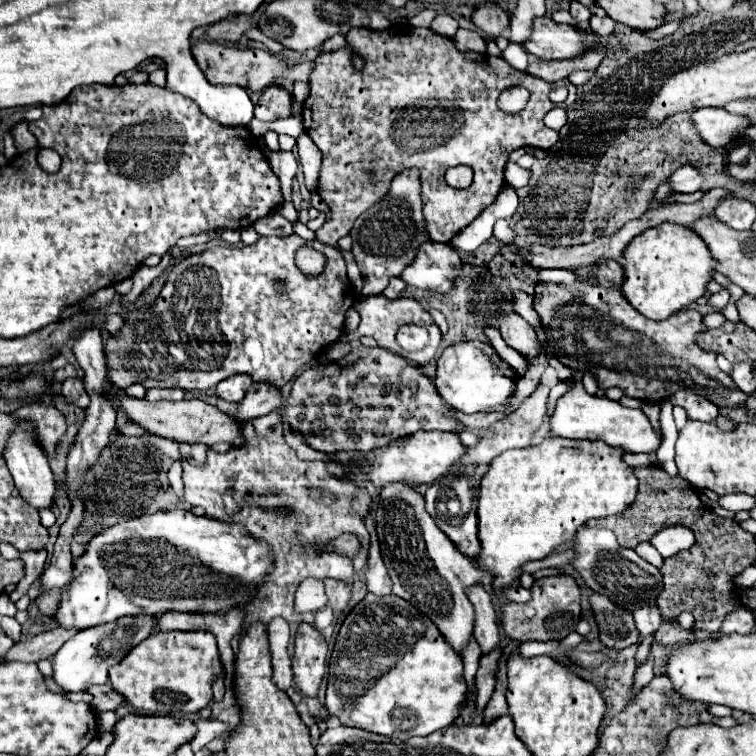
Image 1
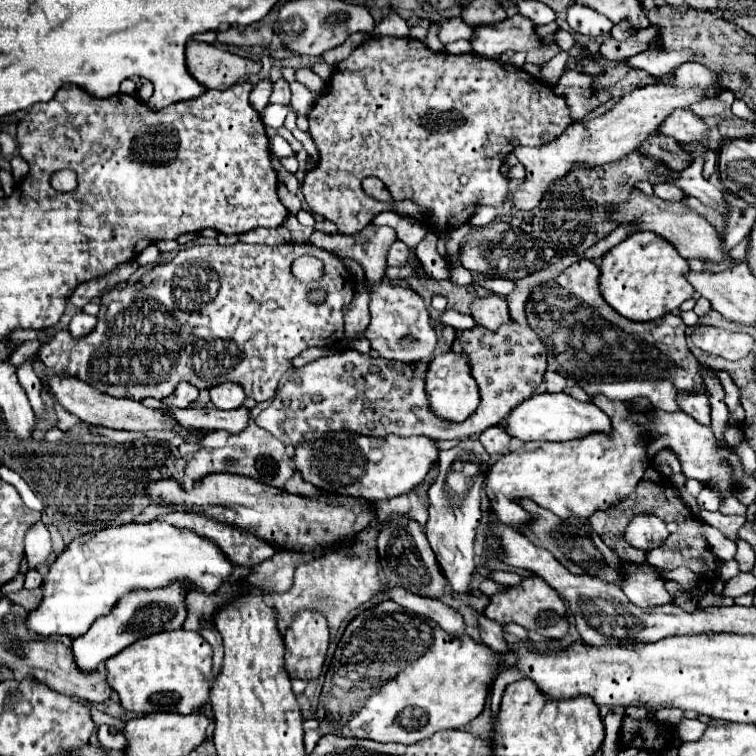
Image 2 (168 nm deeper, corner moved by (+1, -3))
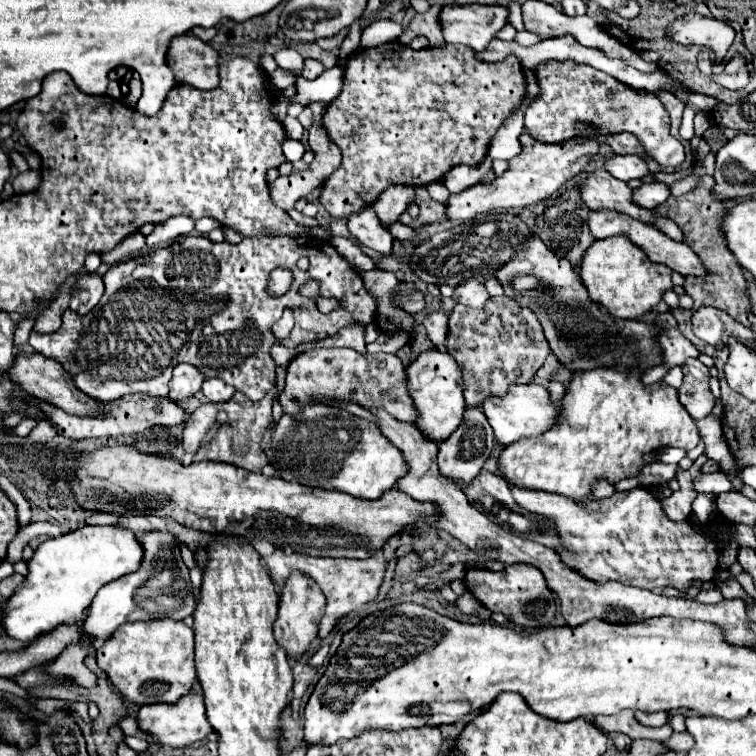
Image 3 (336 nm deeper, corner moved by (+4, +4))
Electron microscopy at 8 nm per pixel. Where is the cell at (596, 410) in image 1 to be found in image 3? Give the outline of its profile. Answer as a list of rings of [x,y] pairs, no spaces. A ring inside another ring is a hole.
[[[512,384],[504,396],[494,396],[484,400],[482,410],[494,430],[496,442],[502,446],[508,446],[516,442],[522,436],[538,436],[546,430],[550,430],[556,424],[556,416],[560,408],[556,404],[550,404],[548,390],[538,384]]]

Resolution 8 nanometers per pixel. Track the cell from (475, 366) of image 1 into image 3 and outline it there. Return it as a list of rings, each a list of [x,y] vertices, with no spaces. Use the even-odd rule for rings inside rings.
[[[432,348],[422,352],[406,368],[406,376],[408,376],[406,378],[408,394],[414,400],[414,406],[418,412],[414,424],[418,426],[418,430],[422,430],[424,438],[432,442],[446,440],[446,436],[450,436],[450,432],[454,432],[460,426],[462,414],[466,408],[466,402],[462,396],[462,374],[456,360],[448,352],[438,352],[436,348]]]

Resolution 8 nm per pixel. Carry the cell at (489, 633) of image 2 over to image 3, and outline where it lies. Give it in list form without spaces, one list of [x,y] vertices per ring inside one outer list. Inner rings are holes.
[[[464,592],[462,596],[458,596],[456,606],[458,606],[464,614],[474,614],[482,604],[480,604],[480,602],[470,594],[470,592]]]

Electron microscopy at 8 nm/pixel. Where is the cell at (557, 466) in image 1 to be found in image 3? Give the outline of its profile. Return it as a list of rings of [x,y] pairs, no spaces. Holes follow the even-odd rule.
[[[600,366],[574,372],[560,402],[556,424],[540,436],[520,438],[506,446],[498,460],[498,472],[516,486],[582,500],[590,494],[596,478],[618,484],[626,476],[640,474],[644,452],[660,446],[696,448],[698,428],[682,408],[676,390],[662,382],[646,386],[642,374],[644,368],[638,366],[626,370]]]

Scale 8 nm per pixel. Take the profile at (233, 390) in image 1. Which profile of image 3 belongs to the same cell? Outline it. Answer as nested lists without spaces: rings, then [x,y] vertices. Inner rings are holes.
[[[206,378],[202,384],[202,394],[210,402],[226,402],[230,396],[234,396],[234,388],[230,388],[230,384],[222,384],[218,378]]]

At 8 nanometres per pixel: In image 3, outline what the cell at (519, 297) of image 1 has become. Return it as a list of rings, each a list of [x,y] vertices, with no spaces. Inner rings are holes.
[[[415,187],[416,200],[420,203],[420,213],[418,218],[412,219],[407,211],[405,211],[398,219],[398,222],[410,226],[414,229],[421,229],[433,223],[435,219],[446,218],[446,208],[443,204],[433,200],[426,187]]]

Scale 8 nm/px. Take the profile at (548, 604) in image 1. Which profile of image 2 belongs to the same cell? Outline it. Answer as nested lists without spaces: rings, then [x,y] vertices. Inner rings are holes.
[[[527,577],[527,579],[523,579],[523,583],[511,587],[509,591],[493,595],[483,613],[487,619],[497,621],[499,625],[517,623],[517,625],[525,627],[527,631],[535,631],[535,633],[551,637],[551,639],[565,637],[567,629],[569,629],[569,621],[567,621],[569,615],[567,615],[567,607],[563,603],[563,599],[541,577]]]

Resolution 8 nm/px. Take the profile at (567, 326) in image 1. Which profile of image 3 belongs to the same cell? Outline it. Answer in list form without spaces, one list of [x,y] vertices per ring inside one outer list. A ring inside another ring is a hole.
[[[530,234],[518,246],[516,254],[494,272],[494,276],[502,284],[506,296],[518,300],[518,304],[526,304],[538,316],[552,352],[572,372],[592,370],[596,366],[612,366],[614,362],[616,362],[618,368],[628,368],[632,364],[640,364],[640,366],[646,366],[646,368],[662,364],[662,350],[658,348],[656,336],[658,336],[660,330],[668,330],[668,328],[676,326],[674,316],[670,312],[658,314],[656,328],[652,328],[652,326],[648,326],[646,322],[640,322],[640,320],[618,320],[618,318],[610,316],[600,304],[590,300],[576,268],[570,266],[570,262],[566,258],[560,258],[558,254],[554,254],[538,236]]]

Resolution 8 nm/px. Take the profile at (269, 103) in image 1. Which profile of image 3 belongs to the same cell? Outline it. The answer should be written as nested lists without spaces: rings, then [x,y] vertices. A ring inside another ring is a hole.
[[[276,68],[272,74],[270,74],[270,82],[278,88],[278,90],[284,90],[288,86],[292,86],[296,82],[296,76],[294,72],[290,70],[282,70],[282,68]]]

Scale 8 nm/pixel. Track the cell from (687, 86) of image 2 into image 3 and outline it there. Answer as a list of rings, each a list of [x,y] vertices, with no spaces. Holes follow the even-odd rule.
[[[524,130],[522,152],[508,162],[508,170],[502,176],[484,178],[476,186],[470,186],[464,192],[448,196],[448,200],[444,204],[446,206],[446,220],[472,220],[476,214],[486,214],[490,210],[504,210],[504,208],[514,208],[514,206],[524,208],[528,204],[538,204],[542,200],[548,200],[566,180],[576,178],[586,168],[586,164],[590,162],[590,158],[596,152],[598,152],[598,140],[590,140],[590,136],[578,136],[578,140],[568,140],[566,144],[542,144],[542,142],[530,138],[528,132]]]

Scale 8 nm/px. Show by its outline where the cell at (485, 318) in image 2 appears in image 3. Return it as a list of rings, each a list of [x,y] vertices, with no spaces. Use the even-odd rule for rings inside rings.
[[[470,278],[454,290],[452,298],[458,304],[464,304],[464,306],[470,306],[470,308],[482,308],[484,302],[490,298],[490,294],[486,292],[486,288],[480,280]]]

